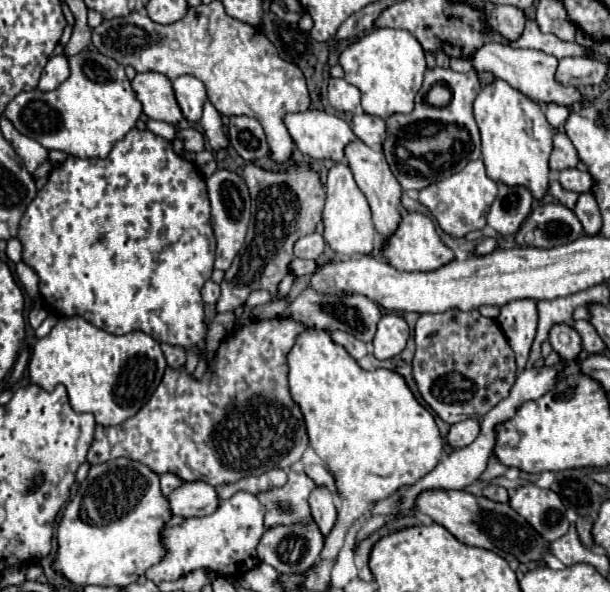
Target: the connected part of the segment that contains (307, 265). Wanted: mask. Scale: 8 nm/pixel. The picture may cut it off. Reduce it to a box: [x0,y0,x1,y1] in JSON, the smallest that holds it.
[289,259,319,277]

